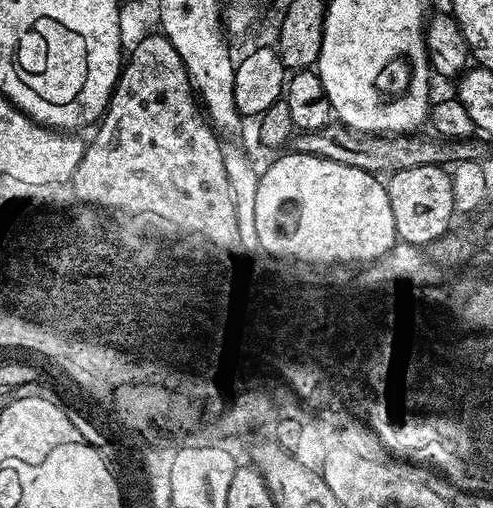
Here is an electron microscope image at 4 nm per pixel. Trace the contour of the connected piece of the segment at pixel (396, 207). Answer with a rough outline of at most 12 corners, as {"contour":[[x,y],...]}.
{"contour":[[431,163],[387,176],[397,240],[450,231],[452,177]]}

